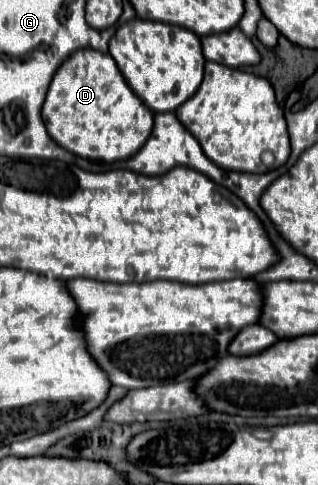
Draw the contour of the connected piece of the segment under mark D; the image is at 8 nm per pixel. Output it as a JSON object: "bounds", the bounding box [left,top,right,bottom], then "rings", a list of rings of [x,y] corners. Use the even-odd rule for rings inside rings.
{"bounds":[42,49,154,161],"rings":[[[80,49],[68,57],[56,71],[48,97],[42,107],[42,119],[50,137],[66,151],[84,159],[120,161],[128,159],[148,141],[154,125],[154,113],[142,105],[142,99],[126,85],[116,61],[108,53]]]}

